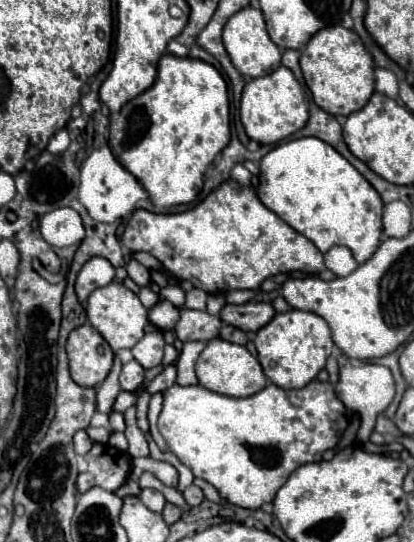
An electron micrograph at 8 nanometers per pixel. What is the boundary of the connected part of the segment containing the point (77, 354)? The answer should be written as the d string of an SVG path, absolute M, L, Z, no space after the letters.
M89 323L73 329L67 339L69 371L77 385L95 387L113 365L113 351L103 335Z

